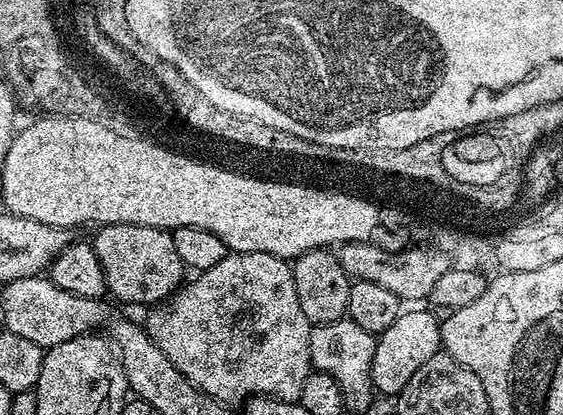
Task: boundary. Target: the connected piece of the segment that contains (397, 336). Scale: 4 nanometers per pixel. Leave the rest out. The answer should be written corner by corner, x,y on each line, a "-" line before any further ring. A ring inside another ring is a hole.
413,306
410,312
401,310
395,322
391,323
387,329
383,330
376,337
375,358
371,366
371,378
374,389
389,398
395,398
411,382
415,375
415,370
427,362
435,353
442,351
441,325
438,317
433,317
431,313
424,312
424,307

